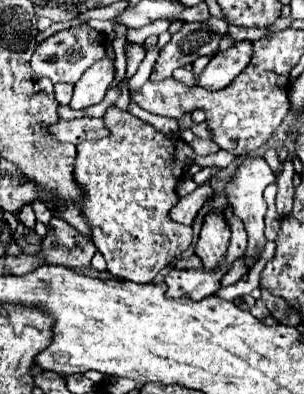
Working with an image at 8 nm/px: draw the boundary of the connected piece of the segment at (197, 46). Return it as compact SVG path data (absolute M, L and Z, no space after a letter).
M210 16L208 22L184 24L182 30L172 34L172 40L160 50L150 80L168 78L176 68L192 64L198 56L212 54L224 34L228 34L226 22L214 16Z

